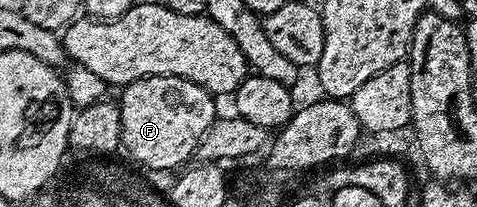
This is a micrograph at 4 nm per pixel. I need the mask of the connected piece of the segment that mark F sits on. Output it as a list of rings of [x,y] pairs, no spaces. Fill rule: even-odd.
[[[151,74],[128,82],[120,94],[121,144],[124,153],[129,153],[138,162],[138,167],[146,166],[149,170],[176,171],[184,167],[190,161],[188,158],[196,155],[201,137],[219,117],[217,106],[213,103],[216,102],[214,95],[199,84],[179,76]]]

